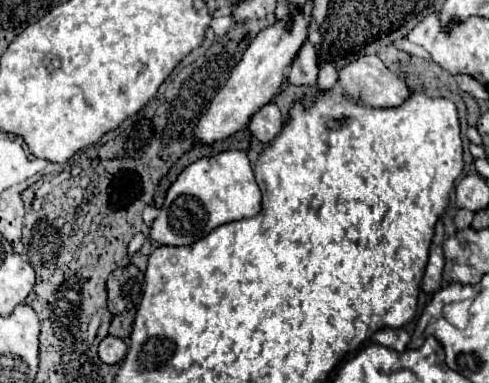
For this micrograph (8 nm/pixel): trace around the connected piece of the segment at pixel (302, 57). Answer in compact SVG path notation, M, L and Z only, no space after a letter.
M305 40L305 46L297 52L297 58L293 60L293 66L289 68L289 82L291 84L307 84L313 86L317 82L317 60L315 60L315 48L309 40Z

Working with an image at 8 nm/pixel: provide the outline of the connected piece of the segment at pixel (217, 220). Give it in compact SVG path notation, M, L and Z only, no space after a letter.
M227 150L211 158L199 158L189 164L171 184L165 204L151 226L151 238L167 246L187 246L207 236L213 228L253 218L261 210L261 190L255 182L247 154L241 150Z

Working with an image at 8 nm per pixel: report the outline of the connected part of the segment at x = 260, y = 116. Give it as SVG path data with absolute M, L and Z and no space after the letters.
M269 102L267 106L263 106L249 122L249 132L263 144L269 144L279 132L281 132L281 126L283 126L283 118L281 118L281 112L279 108Z

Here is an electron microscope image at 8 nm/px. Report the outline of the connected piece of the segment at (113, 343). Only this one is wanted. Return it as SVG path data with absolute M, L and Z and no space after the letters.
M107 336L101 344L99 344L99 358L105 364L117 364L125 358L127 354L127 344L121 338L115 336Z

